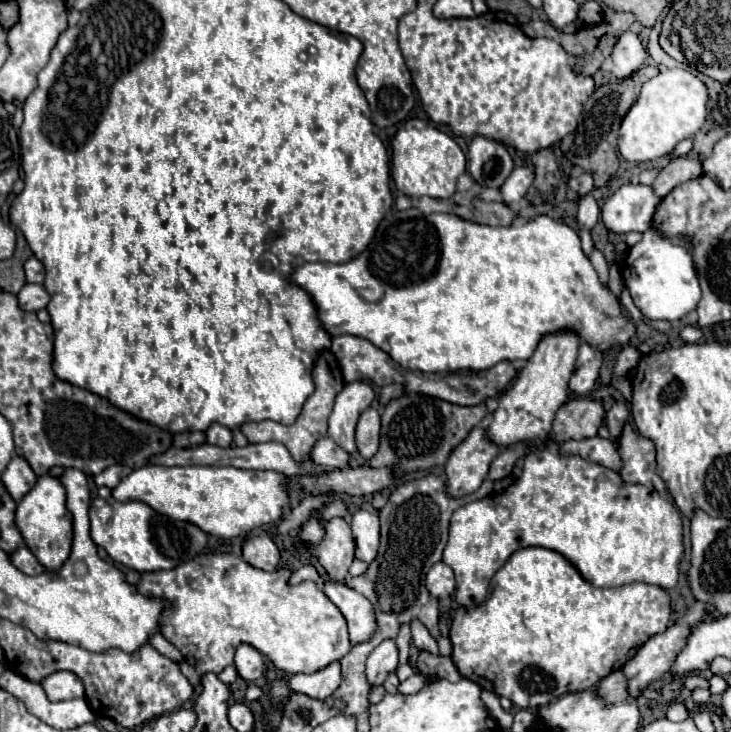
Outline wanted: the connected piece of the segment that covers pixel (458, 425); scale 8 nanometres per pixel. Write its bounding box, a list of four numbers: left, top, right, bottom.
[370,394,486,472]

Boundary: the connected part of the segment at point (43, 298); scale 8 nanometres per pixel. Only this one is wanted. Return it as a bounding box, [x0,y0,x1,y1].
[18,284,50,312]

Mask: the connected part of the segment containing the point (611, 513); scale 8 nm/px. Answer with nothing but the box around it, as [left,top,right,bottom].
[444,440,684,606]

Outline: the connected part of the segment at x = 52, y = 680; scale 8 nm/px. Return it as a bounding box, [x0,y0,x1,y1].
[42,670,84,700]

